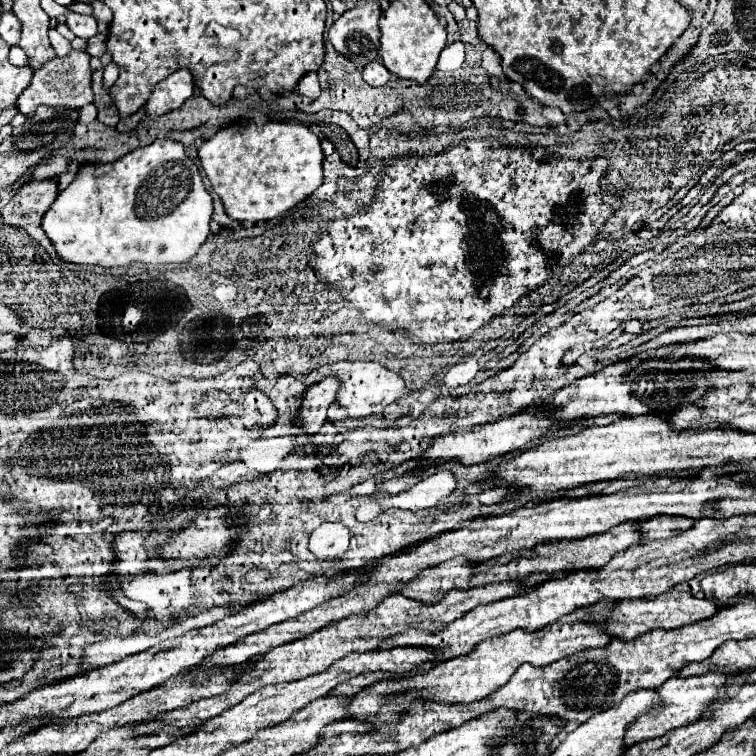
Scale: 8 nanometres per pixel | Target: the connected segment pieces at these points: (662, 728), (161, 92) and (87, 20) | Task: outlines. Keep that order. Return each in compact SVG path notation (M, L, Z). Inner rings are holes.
M708 672L708 674L700 674L700 676L690 676L690 678L680 678L680 676L672 676L670 680L664 682L664 686L658 686L656 692L660 694L660 700L664 702L664 706L660 710L650 710L648 714L642 714L636 722L632 722L632 726L626 730L624 734L624 748L648 740L648 738L656 738L666 734L668 730L686 726L690 722L696 722L696 718L700 718L700 714L708 708L708 704L714 700L716 692L724 686L724 680L728 676L720 674L720 672Z
M176 70L152 90L150 100L146 102L146 112L150 118L156 118L166 112L178 110L192 96L192 92L194 92L192 74L188 70Z
M66 14L68 20L68 28L72 30L74 36L90 40L92 36L96 36L96 20L92 16L82 16L82 14Z

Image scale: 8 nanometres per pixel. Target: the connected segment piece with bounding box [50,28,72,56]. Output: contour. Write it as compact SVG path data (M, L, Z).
M54 28L50 30L50 44L52 44L52 48L56 50L56 54L60 56L60 54L64 54L64 52L70 52L70 42L66 40L66 38L62 38L60 34Z

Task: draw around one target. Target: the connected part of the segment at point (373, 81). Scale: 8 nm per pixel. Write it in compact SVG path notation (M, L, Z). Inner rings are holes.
M368 62L368 66L362 68L362 78L370 86L384 86L384 82L390 80L390 72L384 68L382 62Z

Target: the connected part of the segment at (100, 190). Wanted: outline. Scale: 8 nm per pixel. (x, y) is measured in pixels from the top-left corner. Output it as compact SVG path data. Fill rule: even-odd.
M158 138L150 146L136 148L114 162L82 166L44 214L42 230L64 262L120 268L132 262L188 262L210 234L210 216L212 196L204 188L196 164L186 156L180 142Z

